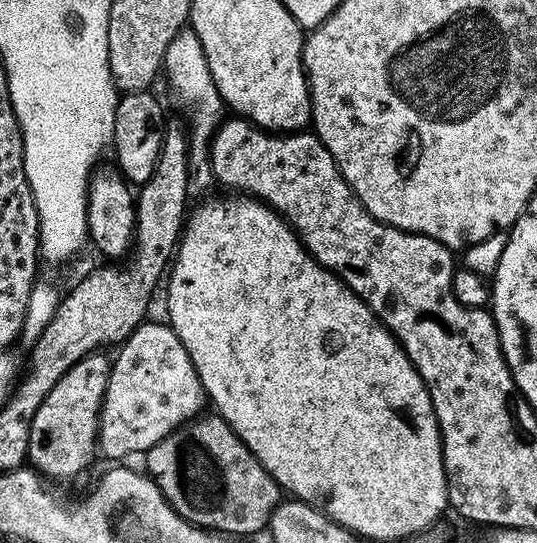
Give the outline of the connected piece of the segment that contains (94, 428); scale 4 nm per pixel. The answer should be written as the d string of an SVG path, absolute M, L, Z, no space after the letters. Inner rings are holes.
M96 350L78 360L73 366L69 366L69 370L55 383L53 390L45 394L41 406L37 406L37 414L33 414L29 426L27 460L30 467L52 481L67 480L70 476L77 475L90 462L91 455L96 455L99 442L99 415L103 409L103 399L112 365L112 361L106 360L103 354L102 351Z

